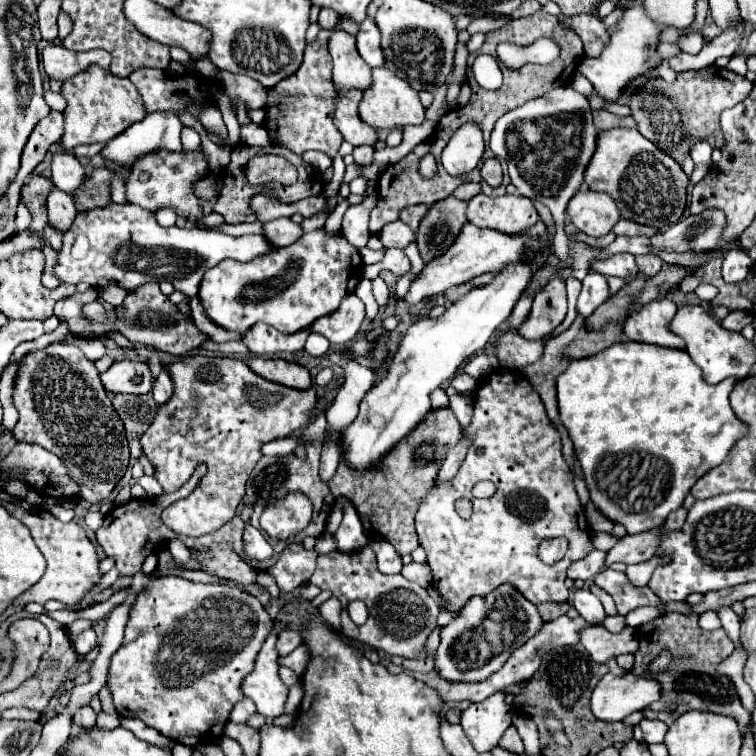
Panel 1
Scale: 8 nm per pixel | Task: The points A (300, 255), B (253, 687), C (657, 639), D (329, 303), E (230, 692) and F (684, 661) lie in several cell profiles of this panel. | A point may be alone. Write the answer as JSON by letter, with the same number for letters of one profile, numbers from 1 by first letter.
{"A":1,"B":2,"C":3,"D":1,"E":4,"F":3}

